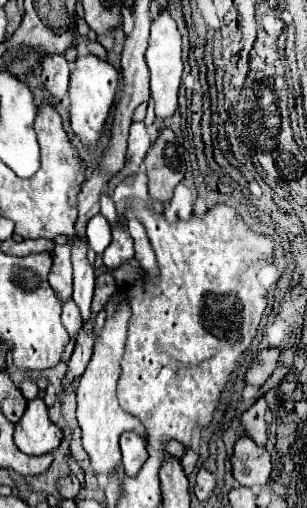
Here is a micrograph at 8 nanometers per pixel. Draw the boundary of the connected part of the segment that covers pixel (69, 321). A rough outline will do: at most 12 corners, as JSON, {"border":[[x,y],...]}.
{"border":[[73,299],[65,301],[61,319],[69,335],[83,327]]}

